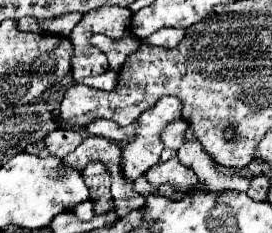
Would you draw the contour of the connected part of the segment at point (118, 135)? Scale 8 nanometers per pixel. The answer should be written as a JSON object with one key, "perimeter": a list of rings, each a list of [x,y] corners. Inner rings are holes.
{"perimeter":[[[92,121],[90,125],[84,127],[84,131],[88,131],[90,135],[100,135],[100,137],[106,137],[110,141],[116,141],[116,143],[122,143],[122,141],[128,141],[132,139],[134,135],[134,129],[138,128],[138,122],[134,121],[128,127],[118,127],[114,125],[114,121]]]}

